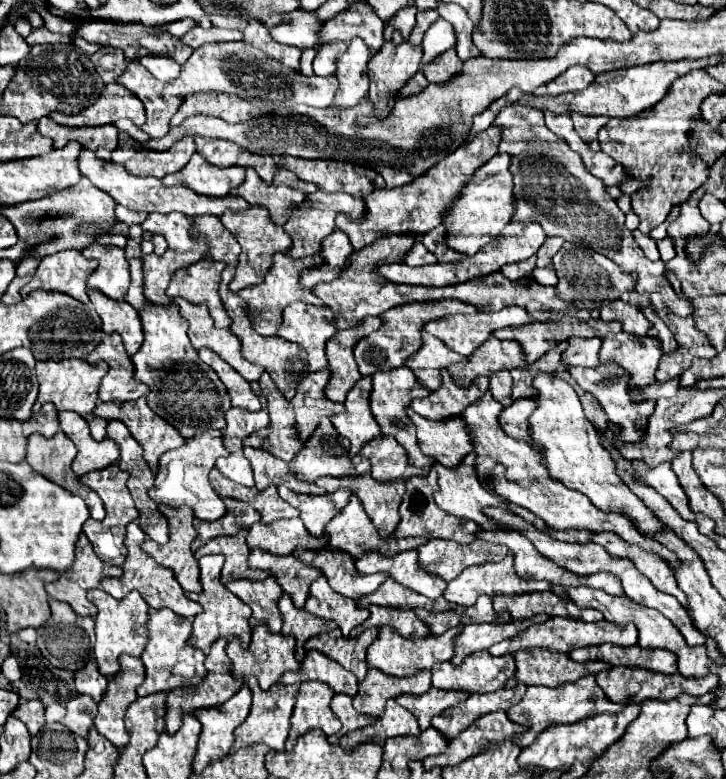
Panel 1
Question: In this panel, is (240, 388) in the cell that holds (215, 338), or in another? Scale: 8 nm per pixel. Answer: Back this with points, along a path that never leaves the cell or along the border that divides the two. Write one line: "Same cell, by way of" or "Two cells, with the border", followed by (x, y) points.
Two cells, with the border (199, 352), (205, 348), (210, 349), (210, 351), (219, 355), (230, 367), (233, 367), (240, 373), (246, 381), (250, 382)

